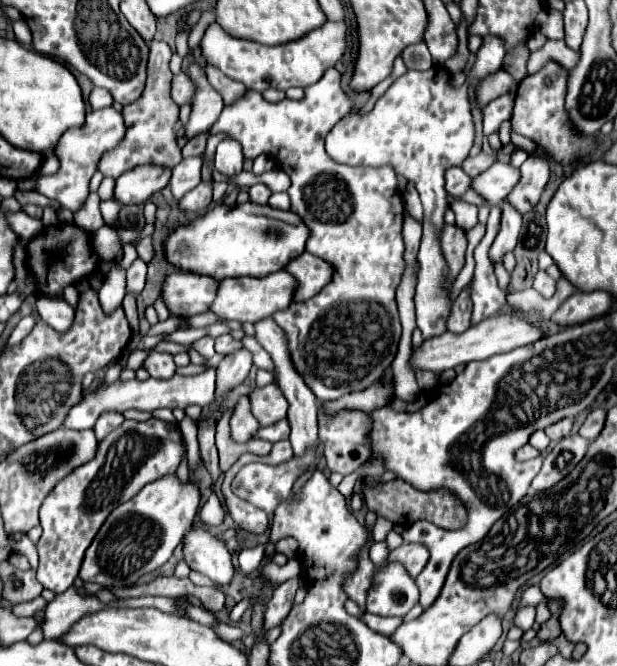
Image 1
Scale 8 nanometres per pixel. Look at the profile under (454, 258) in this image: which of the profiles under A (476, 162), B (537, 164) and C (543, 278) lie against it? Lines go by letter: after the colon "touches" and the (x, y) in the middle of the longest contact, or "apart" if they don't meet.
A: apart
B: apart
C: apart

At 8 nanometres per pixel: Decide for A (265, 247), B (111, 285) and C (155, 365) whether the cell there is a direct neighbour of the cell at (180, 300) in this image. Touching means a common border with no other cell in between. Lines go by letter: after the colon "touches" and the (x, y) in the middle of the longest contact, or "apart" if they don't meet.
A: touches (199, 274)
B: apart
C: apart

